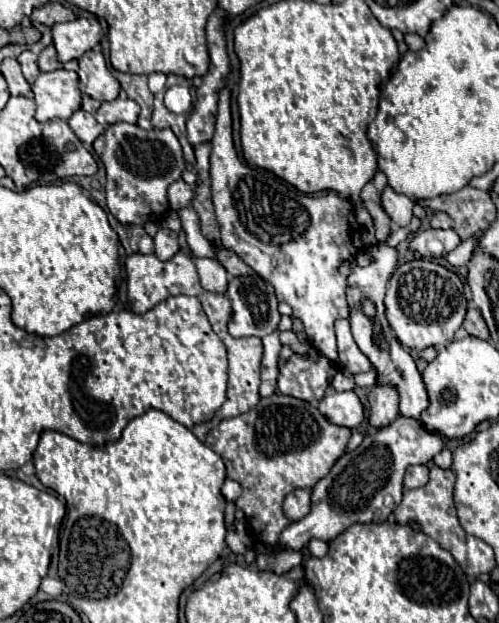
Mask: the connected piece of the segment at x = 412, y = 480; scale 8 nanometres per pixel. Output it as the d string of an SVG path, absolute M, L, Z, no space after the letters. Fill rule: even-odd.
M409 466L405 474L405 486L407 484L421 484L425 486L429 480L429 468L427 466Z

